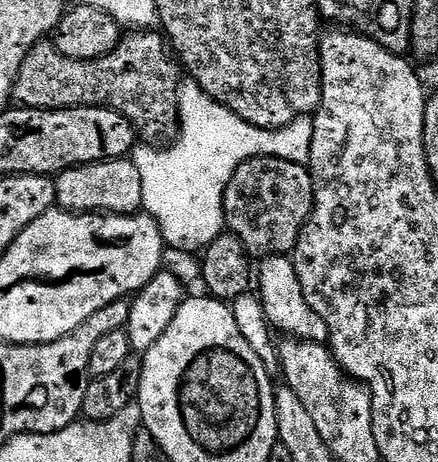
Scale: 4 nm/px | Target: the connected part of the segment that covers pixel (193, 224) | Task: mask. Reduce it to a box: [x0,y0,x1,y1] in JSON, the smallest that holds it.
[134,83,285,254]

